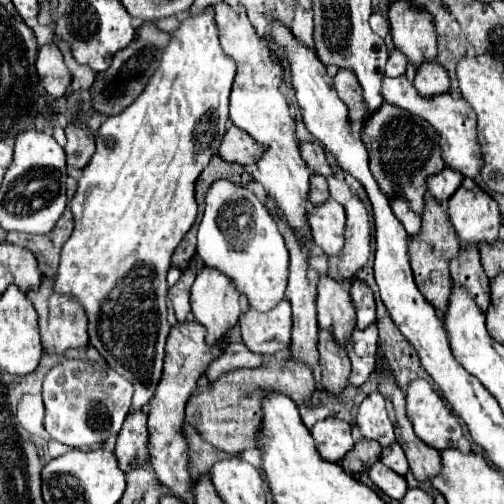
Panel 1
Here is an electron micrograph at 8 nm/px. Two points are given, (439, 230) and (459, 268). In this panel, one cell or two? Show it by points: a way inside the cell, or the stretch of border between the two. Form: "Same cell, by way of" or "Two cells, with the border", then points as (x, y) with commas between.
Two cells, with the border (453, 286), (453, 281), (449, 272), (450, 261), (452, 259), (458, 258), (462, 246)

